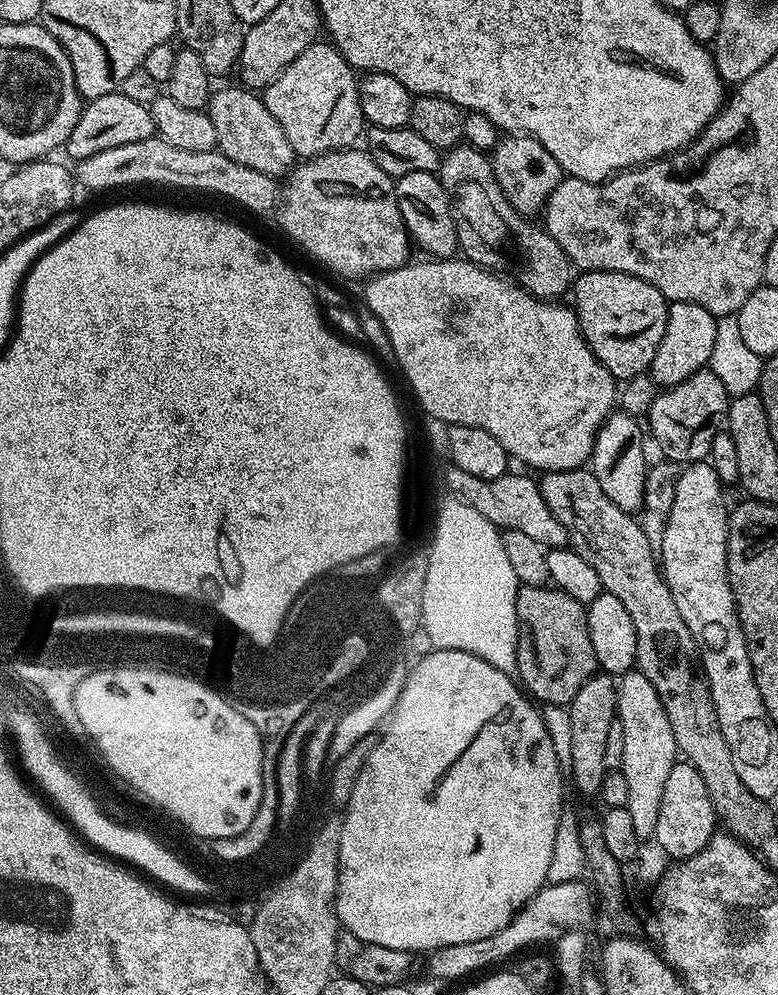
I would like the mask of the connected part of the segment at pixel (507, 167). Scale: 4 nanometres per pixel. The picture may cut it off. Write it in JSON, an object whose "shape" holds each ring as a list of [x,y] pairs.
{"shape":[[[508,134],[501,137],[490,156],[495,177],[511,204],[522,215],[532,218],[539,213],[545,200],[560,184],[564,173],[557,159],[540,142],[527,134]]]}

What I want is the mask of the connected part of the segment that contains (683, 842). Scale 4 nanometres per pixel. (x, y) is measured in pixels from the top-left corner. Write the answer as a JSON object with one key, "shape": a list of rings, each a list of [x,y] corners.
{"shape":[[[677,762],[666,777],[666,787],[662,790],[662,806],[658,806],[658,826],[654,839],[673,861],[679,862],[698,854],[708,844],[717,831],[718,817],[710,790],[702,782],[702,774],[693,764]]]}

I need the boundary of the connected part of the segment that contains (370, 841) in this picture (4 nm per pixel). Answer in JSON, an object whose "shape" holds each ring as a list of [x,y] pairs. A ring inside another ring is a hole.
{"shape":[[[442,648],[417,659],[411,665],[396,707],[392,709],[386,727],[379,733],[373,752],[366,758],[365,765],[354,782],[348,806],[343,811],[340,877],[334,907],[339,923],[347,931],[354,933],[364,944],[428,954],[436,945],[445,948],[458,942],[478,942],[478,938],[490,938],[490,934],[505,928],[523,908],[524,903],[544,887],[549,879],[550,862],[554,858],[554,838],[558,834],[560,813],[566,808],[566,776],[565,773],[564,776],[560,773],[556,744],[552,741],[539,710],[541,711],[509,673],[490,666],[490,662],[469,652]]]}

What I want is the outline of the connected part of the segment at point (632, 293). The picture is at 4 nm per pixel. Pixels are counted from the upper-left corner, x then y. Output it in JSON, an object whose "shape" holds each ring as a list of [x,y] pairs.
{"shape":[[[581,271],[574,280],[575,292],[574,311],[580,323],[580,332],[598,362],[602,362],[602,366],[606,366],[606,370],[610,370],[610,374],[620,382],[627,382],[636,375],[647,373],[658,350],[658,342],[662,342],[662,334],[666,334],[669,301],[665,300],[664,295],[650,286],[650,282],[621,272]]]}

